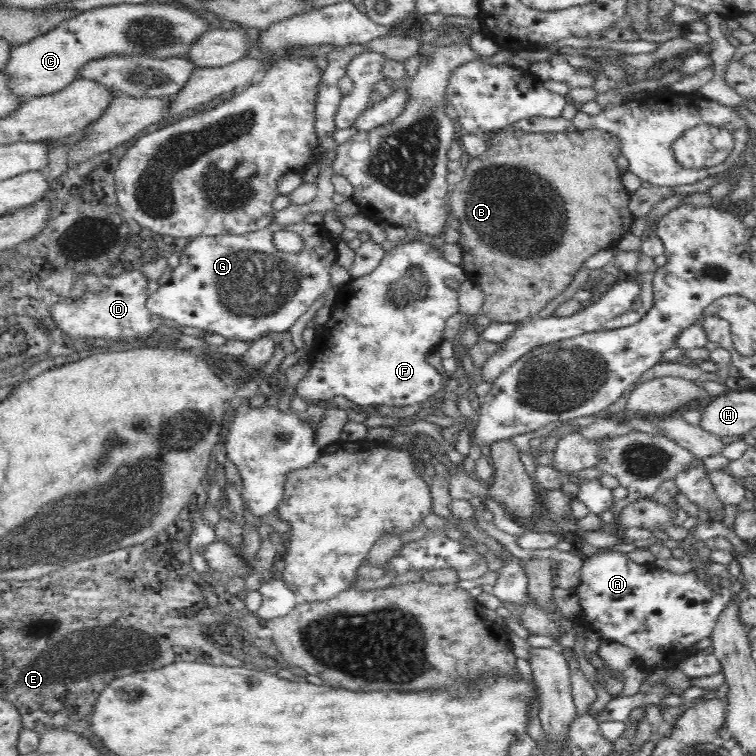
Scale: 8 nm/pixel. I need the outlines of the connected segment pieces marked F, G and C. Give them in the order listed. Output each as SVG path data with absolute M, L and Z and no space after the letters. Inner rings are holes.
M412 239L395 244L373 272L351 279L342 286L329 321L322 326L308 352L310 368L296 385L296 394L306 404L326 407L335 396L344 396L364 407L380 404L410 406L438 396L446 378L426 361L426 356L435 352L442 342L446 320L459 312L459 292L448 287L448 278L456 278L459 282L467 280L462 266L447 262L433 245Z
M270 223L266 228L248 234L220 234L199 236L185 246L179 256L180 264L173 270L170 280L160 285L147 298L148 310L154 317L168 318L180 326L194 326L227 339L258 340L270 332L286 332L308 308L330 288L330 270L336 262L335 236L323 223L278 225ZM292 230L304 241L304 248L296 254L282 252L274 245L274 232Z
M158 1L98 7L61 22L55 29L30 42L14 45L2 73L8 75L8 87L12 93L25 98L56 94L78 80L78 70L96 58L112 54L186 57L190 46L207 30L210 30L210 24L202 14L175 3Z

